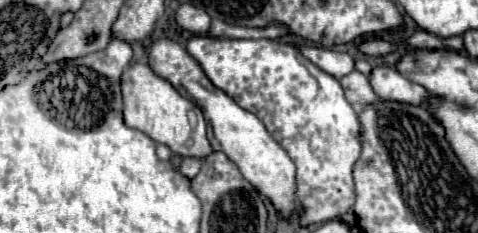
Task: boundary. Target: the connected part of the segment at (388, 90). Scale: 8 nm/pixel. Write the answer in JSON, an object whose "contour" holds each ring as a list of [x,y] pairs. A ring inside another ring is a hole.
{"contour":[[[390,66],[372,68],[370,86],[382,100],[390,100],[390,102],[424,104],[428,98],[428,92],[422,86],[404,78],[398,70]]]}

